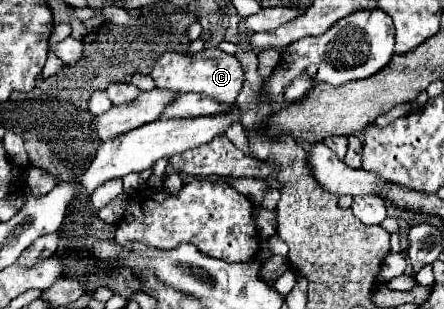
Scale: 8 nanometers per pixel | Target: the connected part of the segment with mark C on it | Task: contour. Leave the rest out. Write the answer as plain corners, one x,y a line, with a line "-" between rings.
204,48
202,52
198,52
194,56
166,52
156,60
150,76
154,78
156,88
168,88
168,90
174,90
180,94
200,92
200,94
216,98
218,102
224,102
224,104
232,104
244,84
244,72
242,72
240,62
234,56
224,54
218,48

